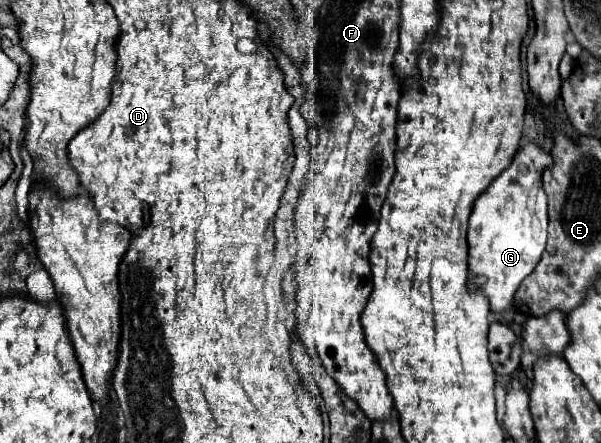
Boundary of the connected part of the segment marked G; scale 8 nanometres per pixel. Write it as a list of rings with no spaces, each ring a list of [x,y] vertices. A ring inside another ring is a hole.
[[[537,144],[523,146],[509,168],[505,168],[491,186],[477,198],[473,212],[469,216],[469,230],[467,230],[467,242],[469,242],[469,290],[471,292],[483,292],[487,296],[491,314],[499,316],[503,312],[509,312],[513,308],[515,292],[519,284],[535,270],[537,262],[541,260],[541,254],[547,244],[547,196],[541,188],[541,174],[545,168],[553,164],[553,158],[549,152],[545,152]],[[483,276],[483,284],[475,284],[473,280]]]

